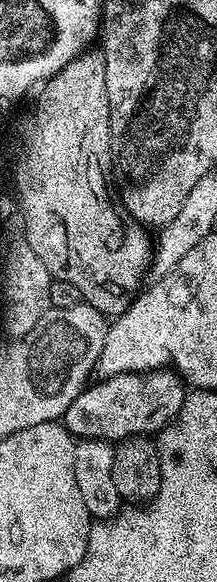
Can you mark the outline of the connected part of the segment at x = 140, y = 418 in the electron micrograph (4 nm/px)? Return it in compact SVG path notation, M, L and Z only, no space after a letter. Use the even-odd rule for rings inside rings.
M168 367L152 369L148 373L115 373L112 377L100 381L98 385L97 383L89 384L63 415L62 424L77 439L96 437L99 441L119 443L127 441L130 437L159 434L167 425L175 421L186 400L184 378Z

